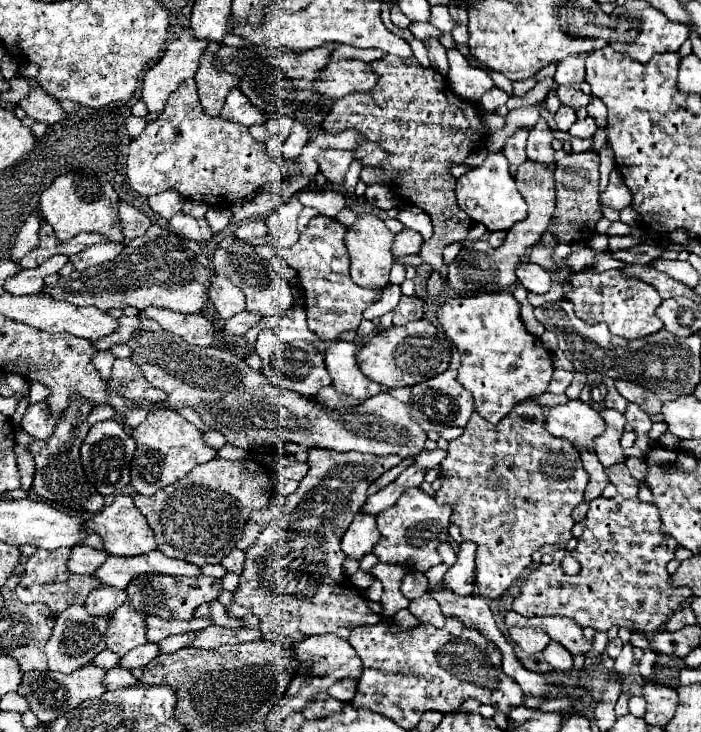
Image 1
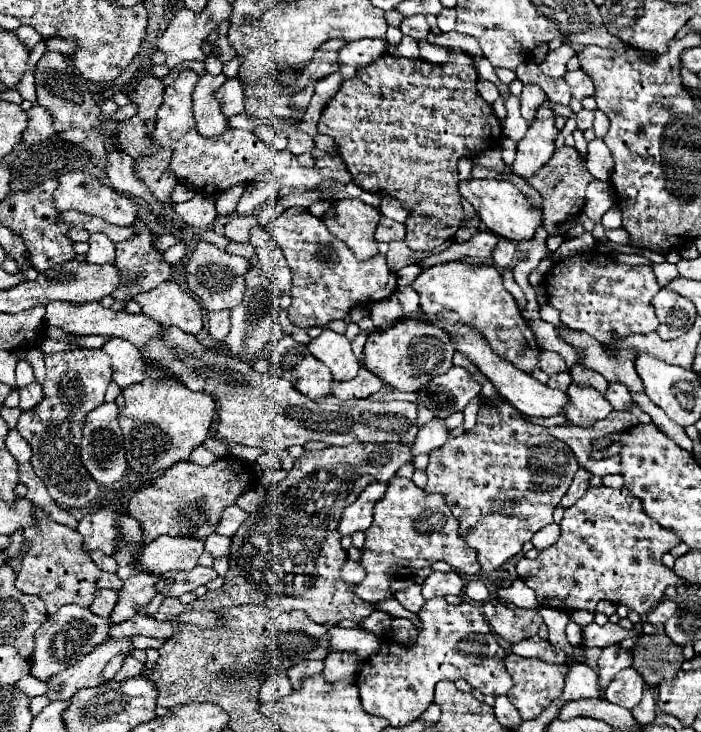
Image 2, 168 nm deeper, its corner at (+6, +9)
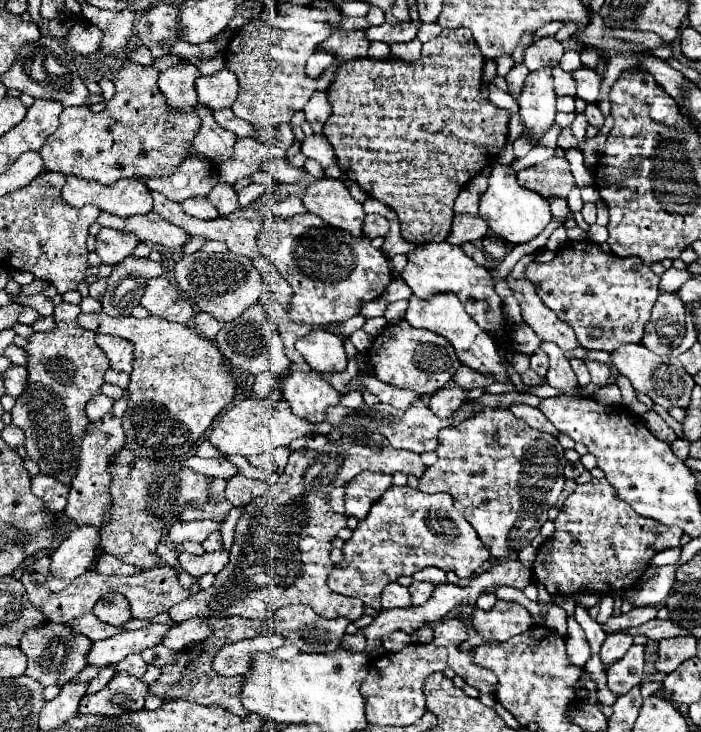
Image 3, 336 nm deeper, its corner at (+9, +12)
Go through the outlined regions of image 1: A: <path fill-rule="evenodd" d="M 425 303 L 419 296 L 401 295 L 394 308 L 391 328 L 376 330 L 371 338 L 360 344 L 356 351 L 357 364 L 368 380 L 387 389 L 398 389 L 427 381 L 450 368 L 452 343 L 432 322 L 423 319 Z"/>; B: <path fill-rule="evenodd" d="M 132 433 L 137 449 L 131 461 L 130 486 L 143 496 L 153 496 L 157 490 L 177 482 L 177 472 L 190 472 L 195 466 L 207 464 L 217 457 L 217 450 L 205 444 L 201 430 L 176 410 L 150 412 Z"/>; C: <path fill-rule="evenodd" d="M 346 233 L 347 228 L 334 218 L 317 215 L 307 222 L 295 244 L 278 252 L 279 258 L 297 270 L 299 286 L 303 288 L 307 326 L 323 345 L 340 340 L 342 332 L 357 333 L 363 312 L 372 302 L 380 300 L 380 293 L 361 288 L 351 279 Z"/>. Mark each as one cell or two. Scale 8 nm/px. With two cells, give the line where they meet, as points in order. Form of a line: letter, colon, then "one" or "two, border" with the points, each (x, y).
A: two, border (422, 319), (416, 319), (402, 325), (393, 325)
B: one
C: one

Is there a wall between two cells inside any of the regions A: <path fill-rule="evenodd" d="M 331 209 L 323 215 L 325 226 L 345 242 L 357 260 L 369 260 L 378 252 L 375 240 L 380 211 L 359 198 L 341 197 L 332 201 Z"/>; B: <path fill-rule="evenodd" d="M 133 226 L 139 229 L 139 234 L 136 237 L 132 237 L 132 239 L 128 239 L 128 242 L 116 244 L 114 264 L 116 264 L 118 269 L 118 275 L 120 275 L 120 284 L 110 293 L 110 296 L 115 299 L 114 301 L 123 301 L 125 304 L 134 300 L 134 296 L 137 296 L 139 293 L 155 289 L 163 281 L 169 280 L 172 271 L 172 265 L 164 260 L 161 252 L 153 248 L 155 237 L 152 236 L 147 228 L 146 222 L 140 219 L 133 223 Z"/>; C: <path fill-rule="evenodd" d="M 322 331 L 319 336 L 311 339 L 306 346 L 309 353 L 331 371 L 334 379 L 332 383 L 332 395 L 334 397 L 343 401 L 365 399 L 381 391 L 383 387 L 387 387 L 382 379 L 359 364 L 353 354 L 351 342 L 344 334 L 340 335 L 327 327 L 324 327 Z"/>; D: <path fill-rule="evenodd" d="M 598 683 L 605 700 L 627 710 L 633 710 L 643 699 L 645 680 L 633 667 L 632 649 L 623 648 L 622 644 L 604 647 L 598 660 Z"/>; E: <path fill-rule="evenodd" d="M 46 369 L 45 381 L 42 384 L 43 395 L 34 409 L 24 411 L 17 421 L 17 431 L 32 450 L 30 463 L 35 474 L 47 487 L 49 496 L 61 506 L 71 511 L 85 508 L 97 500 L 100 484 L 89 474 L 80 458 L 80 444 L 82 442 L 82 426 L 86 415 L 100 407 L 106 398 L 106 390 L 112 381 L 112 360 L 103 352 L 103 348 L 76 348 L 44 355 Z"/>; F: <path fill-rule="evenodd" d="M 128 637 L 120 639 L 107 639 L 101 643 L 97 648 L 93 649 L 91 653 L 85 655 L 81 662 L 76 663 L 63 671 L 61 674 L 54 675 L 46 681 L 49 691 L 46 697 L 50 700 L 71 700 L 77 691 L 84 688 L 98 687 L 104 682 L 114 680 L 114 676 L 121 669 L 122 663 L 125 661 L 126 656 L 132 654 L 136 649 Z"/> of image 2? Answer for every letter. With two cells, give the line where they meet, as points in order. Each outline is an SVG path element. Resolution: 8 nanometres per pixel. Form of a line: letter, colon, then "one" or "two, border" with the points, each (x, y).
A: one
B: one
C: two, border (362, 366), (352, 378), (333, 380)
D: two, border (632, 666), (627, 666), (620, 670), (610, 680), (603, 693)
E: one
F: two, border (126, 655), (123, 653), (117, 654), (103, 667), (101, 674), (104, 681)

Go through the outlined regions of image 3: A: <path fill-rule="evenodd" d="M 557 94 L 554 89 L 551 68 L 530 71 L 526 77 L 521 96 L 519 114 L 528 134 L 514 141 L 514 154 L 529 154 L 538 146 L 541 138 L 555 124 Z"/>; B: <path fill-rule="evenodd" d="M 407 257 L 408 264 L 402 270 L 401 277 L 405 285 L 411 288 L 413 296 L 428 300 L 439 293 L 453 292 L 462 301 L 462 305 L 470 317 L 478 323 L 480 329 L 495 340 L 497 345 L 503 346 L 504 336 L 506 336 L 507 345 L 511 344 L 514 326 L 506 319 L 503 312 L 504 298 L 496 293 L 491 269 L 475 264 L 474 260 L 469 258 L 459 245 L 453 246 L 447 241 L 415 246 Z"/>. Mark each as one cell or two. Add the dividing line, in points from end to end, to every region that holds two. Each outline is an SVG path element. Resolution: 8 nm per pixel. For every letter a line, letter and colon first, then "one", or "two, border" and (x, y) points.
A: one
B: one

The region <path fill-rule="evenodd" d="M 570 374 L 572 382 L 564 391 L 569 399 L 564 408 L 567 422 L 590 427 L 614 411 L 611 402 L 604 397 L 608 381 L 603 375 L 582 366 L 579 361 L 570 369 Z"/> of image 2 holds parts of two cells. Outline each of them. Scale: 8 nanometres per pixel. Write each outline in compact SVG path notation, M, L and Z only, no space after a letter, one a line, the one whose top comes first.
M579 361L570 369L570 374L572 381L589 385L589 387L593 387L593 390L597 390L597 392L601 393L601 395L605 395L605 392L607 392L608 381L603 378L603 375L597 374L596 371L589 370L588 367L582 366Z
M572 381L564 392L569 399L564 408L567 422L590 427L614 411L611 402L589 385Z

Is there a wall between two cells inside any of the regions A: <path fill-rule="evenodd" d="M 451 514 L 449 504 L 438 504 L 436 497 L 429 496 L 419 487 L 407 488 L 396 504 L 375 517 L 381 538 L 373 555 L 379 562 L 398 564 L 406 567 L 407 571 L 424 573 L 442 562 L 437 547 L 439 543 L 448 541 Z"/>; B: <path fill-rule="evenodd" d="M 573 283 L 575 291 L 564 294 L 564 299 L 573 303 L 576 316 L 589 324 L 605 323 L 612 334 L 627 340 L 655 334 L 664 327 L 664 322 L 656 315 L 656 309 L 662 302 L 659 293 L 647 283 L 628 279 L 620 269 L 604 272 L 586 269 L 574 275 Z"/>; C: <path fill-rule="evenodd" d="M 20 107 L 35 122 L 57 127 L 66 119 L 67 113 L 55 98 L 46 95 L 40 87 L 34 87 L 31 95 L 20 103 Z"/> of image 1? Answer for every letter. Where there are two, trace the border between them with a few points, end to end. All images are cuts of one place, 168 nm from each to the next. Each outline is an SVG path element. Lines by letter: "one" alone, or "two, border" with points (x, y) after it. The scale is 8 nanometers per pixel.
A: one
B: one
C: one

